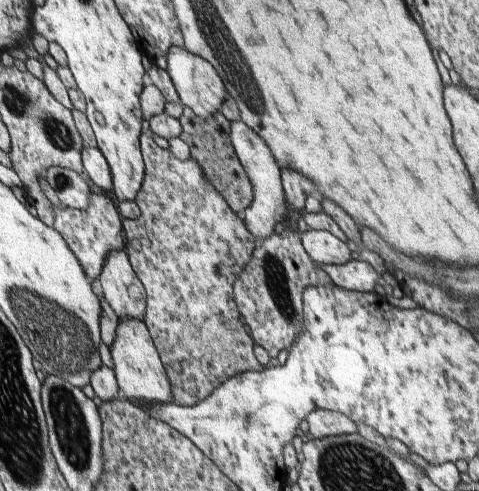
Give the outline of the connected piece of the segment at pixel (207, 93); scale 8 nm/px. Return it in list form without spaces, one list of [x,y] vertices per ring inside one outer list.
[[[175,47],[168,52],[166,70],[174,82],[183,106],[194,111],[196,116],[208,119],[214,112],[218,112],[226,98],[226,88],[223,78],[215,66],[204,57],[191,53],[184,47]]]

